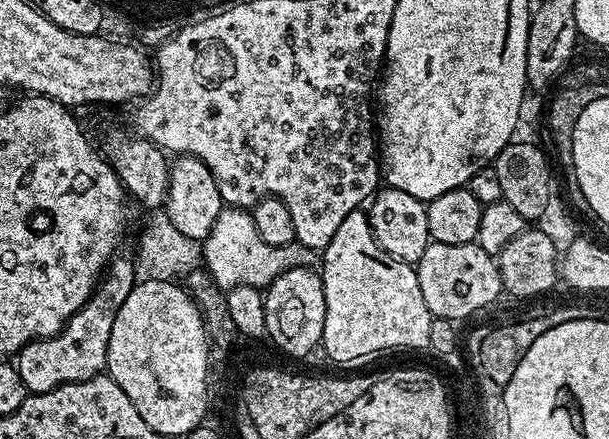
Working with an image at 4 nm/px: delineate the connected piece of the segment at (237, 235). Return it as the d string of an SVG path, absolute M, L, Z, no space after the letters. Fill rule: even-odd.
M222 207L219 218L215 218L215 226L211 226L211 234L207 234L203 242L203 268L222 290L242 286L264 289L272 280L279 278L279 274L308 265L309 256L310 249L302 248L296 242L283 246L263 242L263 238L259 238L259 230L255 230L252 211L244 208Z

